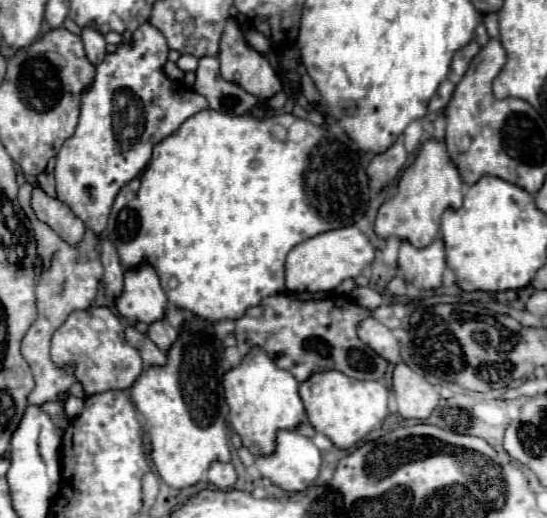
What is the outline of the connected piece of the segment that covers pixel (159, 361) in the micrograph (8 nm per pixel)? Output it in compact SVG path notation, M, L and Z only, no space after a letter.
M135 327L125 329L125 339L129 341L129 345L133 345L141 353L141 359L145 361L145 365L149 365L149 367L165 365L167 355L163 351L159 351L157 345L147 335L139 333Z

